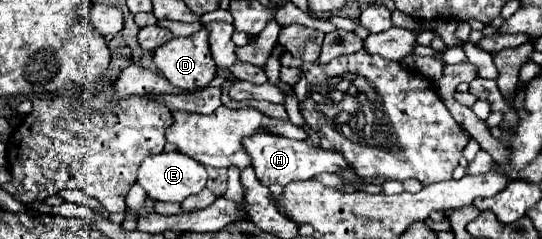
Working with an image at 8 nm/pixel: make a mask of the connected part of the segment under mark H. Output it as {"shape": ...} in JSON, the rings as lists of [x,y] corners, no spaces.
{"shape":[[[257,133],[253,137],[247,137],[243,141],[251,161],[253,161],[253,169],[257,173],[257,179],[263,185],[287,185],[293,181],[305,181],[305,179],[313,179],[321,173],[341,173],[341,171],[349,171],[351,167],[347,165],[347,161],[343,159],[341,153],[335,151],[323,151],[323,149],[315,149],[305,141],[293,141],[287,137],[279,137],[279,135],[271,135],[271,133]]]}

